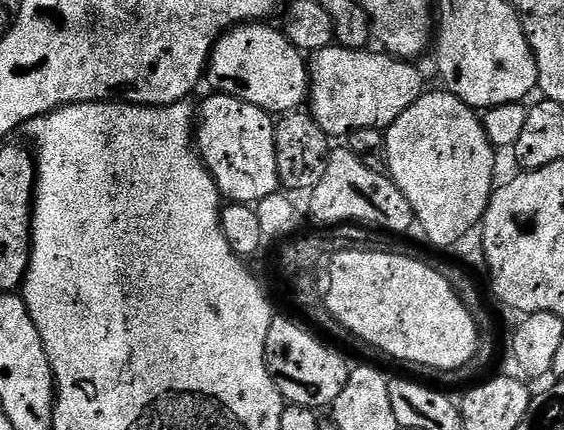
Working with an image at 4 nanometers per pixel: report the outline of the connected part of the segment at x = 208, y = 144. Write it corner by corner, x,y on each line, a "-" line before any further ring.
210,93
198,107
195,132
198,155
228,201
251,206
280,191
277,126
273,120
261,107
221,93

